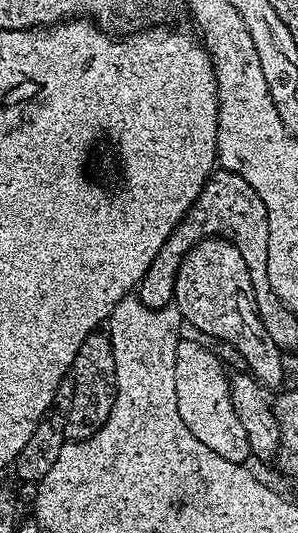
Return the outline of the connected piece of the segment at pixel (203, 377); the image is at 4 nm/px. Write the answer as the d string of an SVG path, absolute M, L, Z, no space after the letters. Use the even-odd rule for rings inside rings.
M180 339L175 346L175 409L181 414L181 422L189 426L193 438L209 446L213 454L221 454L221 458L229 458L229 462L247 464L253 453L249 446L249 438L241 426L241 418L237 418L237 410L233 410L233 398L229 394L229 372L223 369L223 364L203 344L195 340Z

